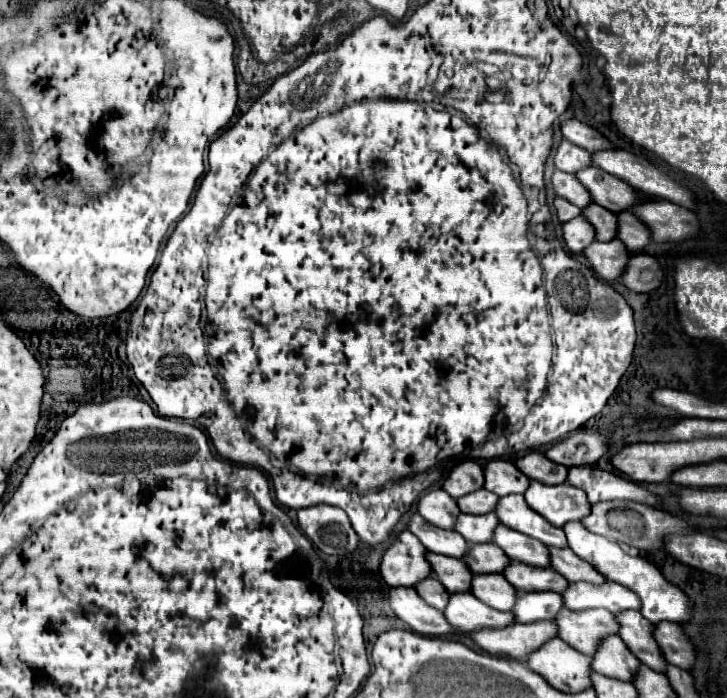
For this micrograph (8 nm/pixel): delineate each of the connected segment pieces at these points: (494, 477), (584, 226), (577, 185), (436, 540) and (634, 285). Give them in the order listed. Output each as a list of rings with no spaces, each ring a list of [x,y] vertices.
[[[495,458],[485,464],[485,488],[497,496],[525,494],[529,482],[531,480],[511,460]]]
[[[577,216],[563,224],[563,238],[571,252],[581,252],[595,242],[595,228],[585,216]]]
[[[555,170],[551,182],[553,182],[553,190],[557,192],[557,196],[569,200],[571,204],[575,204],[579,208],[587,208],[589,204],[593,204],[593,198],[591,198],[589,190],[577,180],[575,174]]]
[[[415,514],[409,522],[409,530],[421,538],[421,542],[425,544],[425,548],[429,552],[435,554],[445,554],[445,556],[453,556],[453,558],[461,558],[465,556],[465,552],[469,550],[467,540],[455,532],[455,530],[439,530],[433,528],[425,518],[421,518],[419,514]]]
[[[637,254],[629,260],[627,270],[619,280],[635,292],[651,292],[659,288],[663,280],[663,268],[655,256]]]

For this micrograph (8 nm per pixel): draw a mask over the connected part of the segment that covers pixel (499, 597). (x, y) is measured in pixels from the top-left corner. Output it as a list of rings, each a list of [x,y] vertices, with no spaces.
[[[475,574],[471,592],[495,610],[513,610],[517,600],[517,590],[509,586],[503,574]]]

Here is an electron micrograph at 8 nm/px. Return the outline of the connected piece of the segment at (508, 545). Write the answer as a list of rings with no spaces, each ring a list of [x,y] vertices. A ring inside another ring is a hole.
[[[503,524],[497,526],[493,542],[497,542],[499,548],[503,548],[505,554],[513,562],[523,562],[523,564],[537,566],[537,568],[549,568],[551,566],[549,548],[545,544],[541,544],[539,540],[535,540],[531,536],[525,536],[521,532],[505,528]]]

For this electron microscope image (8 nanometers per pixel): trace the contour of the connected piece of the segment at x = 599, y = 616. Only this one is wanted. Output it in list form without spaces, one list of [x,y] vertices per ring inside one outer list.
[[[565,610],[561,616],[557,616],[557,626],[559,638],[587,656],[593,656],[597,652],[597,644],[601,644],[605,636],[619,632],[619,622],[611,612],[605,610]]]

